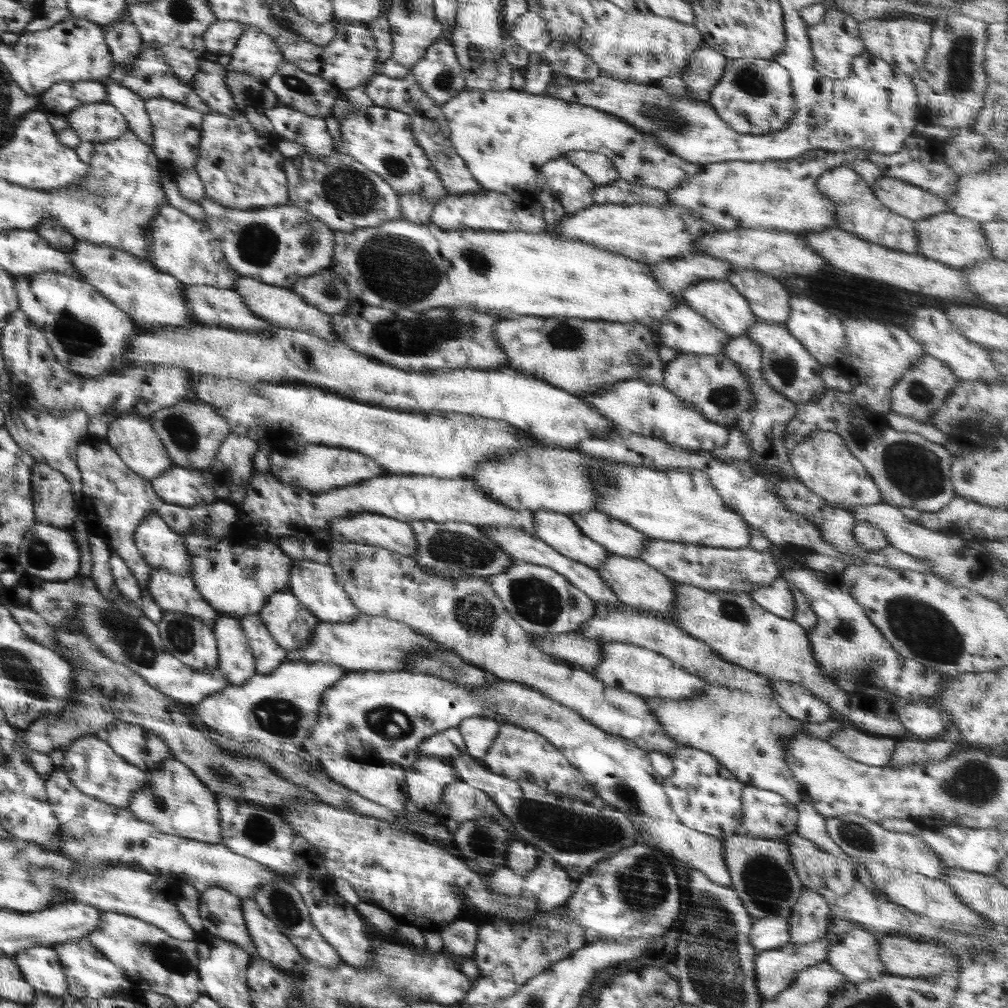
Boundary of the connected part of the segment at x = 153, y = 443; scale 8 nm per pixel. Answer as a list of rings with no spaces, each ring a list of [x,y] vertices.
[[[136,415],[117,417],[110,423],[105,441],[121,456],[128,468],[149,480],[160,476],[164,471],[174,466],[166,448],[164,448],[164,444],[160,442],[157,432],[154,432],[152,424],[146,417]]]

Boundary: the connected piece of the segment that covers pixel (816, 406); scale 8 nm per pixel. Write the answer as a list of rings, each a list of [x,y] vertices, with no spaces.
[[[828,388],[816,402],[797,403],[796,410],[796,415],[786,427],[782,444],[791,450],[814,431],[839,434],[850,453],[866,467],[878,485],[882,502],[916,508],[921,512],[936,512],[957,496],[950,478],[952,457],[944,445],[930,442],[924,433],[900,432],[890,428],[886,418],[861,407],[850,393]]]

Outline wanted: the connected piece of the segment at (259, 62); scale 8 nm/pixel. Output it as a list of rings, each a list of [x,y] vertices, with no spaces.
[[[242,24],[242,31],[242,37],[238,40],[236,48],[230,53],[230,63],[226,71],[244,72],[254,80],[266,84],[285,58],[273,39],[258,28]]]

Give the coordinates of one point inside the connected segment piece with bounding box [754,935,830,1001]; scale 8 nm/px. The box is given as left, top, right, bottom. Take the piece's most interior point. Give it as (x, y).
(776, 969)

